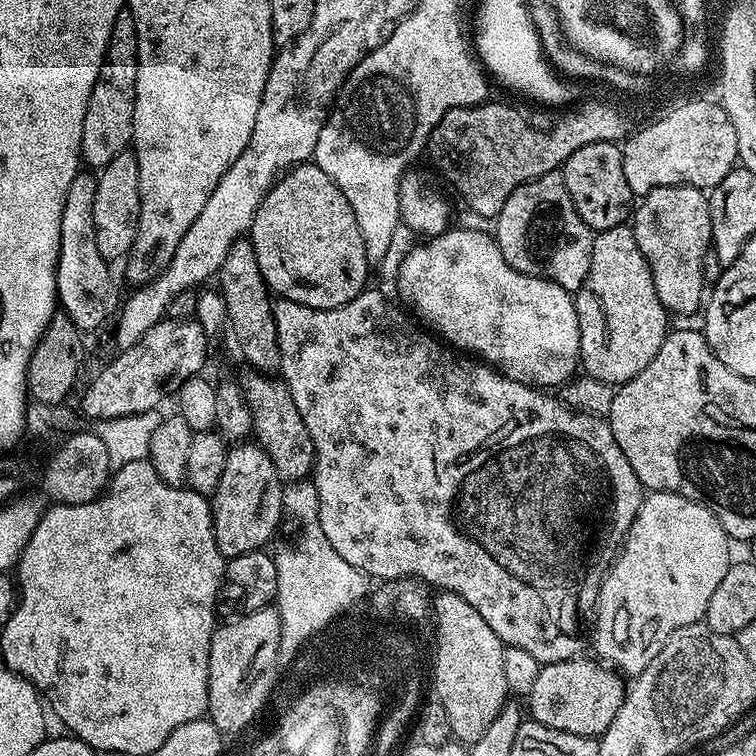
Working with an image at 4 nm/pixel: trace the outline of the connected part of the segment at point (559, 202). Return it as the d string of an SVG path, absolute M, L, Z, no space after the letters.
M563 171L547 172L539 176L536 180L531 180L522 186L518 186L518 190L514 190L514 194L510 194L510 198L506 198L502 210L494 217L494 224L496 224L496 232L494 231L496 245L500 247L504 261L514 270L518 270L527 276L541 276L543 280L552 280L555 284L562 286L567 292L573 294L582 286L582 282L586 282L586 274L590 274L590 254L592 253L592 237L594 233L590 226L586 226L586 222L582 222L582 218L570 198L570 194L566 190Z

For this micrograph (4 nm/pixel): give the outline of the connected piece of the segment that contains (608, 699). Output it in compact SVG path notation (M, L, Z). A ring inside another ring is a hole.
M573 658L543 665L538 678L534 678L534 686L528 691L526 712L531 719L554 730L566 730L570 734L599 738L604 735L610 722L614 722L622 706L626 684L611 667L595 659L584 659Z

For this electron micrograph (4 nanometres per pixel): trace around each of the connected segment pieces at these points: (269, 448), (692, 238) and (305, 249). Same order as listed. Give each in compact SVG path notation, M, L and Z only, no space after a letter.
M264 374L251 375L243 378L242 385L245 400L252 409L252 432L255 439L274 462L281 481L307 481L316 463L316 451L310 430L306 430L306 422L302 422L302 414L298 414L298 406L294 406L288 385L280 378L269 378Z
M688 184L655 188L635 205L630 227L650 266L662 306L672 314L692 312L696 307L697 311L706 296L702 258L712 242L708 196Z
M314 162L287 169L272 185L254 214L250 239L258 270L277 297L293 300L308 308L340 308L365 291L370 265L358 218L354 218L354 210L350 210L346 194L342 194L335 182Z

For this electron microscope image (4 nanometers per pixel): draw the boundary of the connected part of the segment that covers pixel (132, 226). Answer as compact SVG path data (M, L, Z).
M125 150L114 154L105 168L96 176L94 195L94 229L98 242L98 254L108 262L123 261L132 251L140 213L140 187L138 186L138 162L136 154Z

